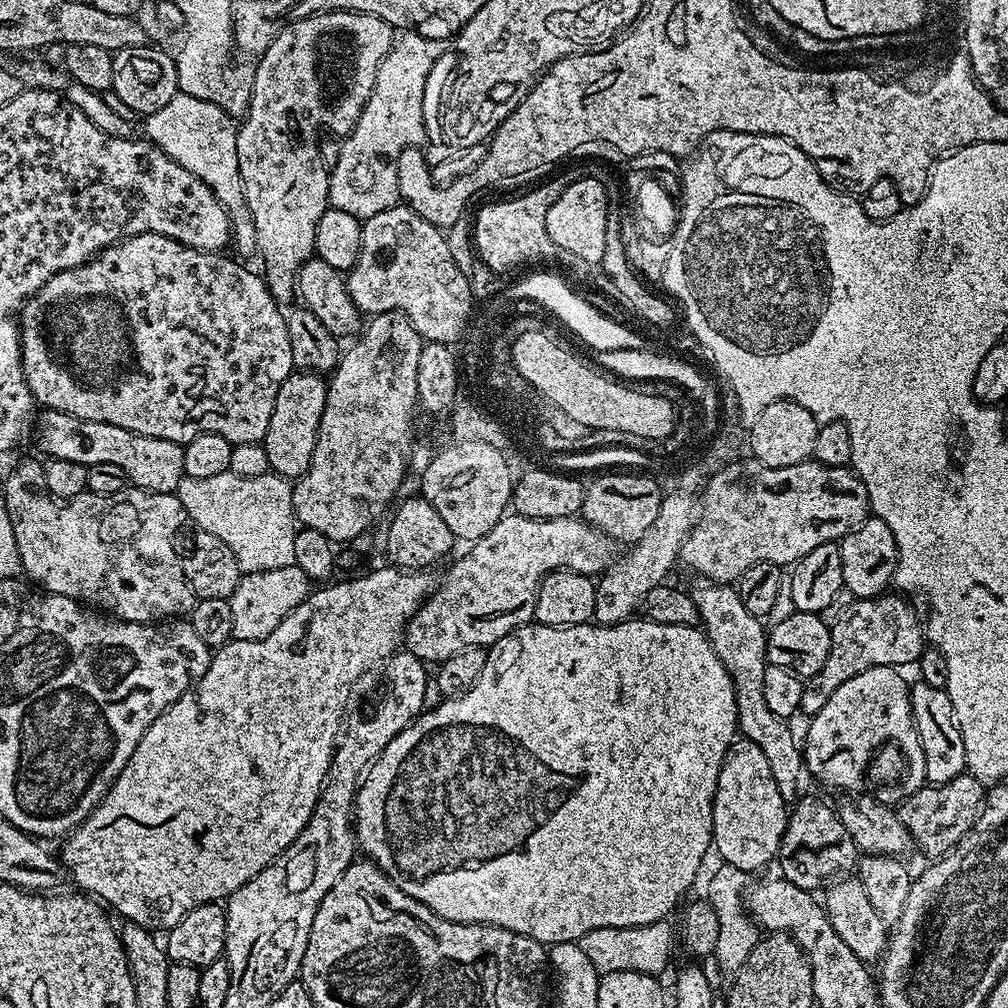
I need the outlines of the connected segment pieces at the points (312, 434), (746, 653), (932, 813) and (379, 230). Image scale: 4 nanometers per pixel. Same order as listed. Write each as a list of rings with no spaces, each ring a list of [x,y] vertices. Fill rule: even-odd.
[[[296,370],[286,378],[286,382],[282,382],[282,390],[278,390],[278,398],[274,402],[274,414],[270,414],[270,426],[262,441],[266,458],[270,458],[270,469],[277,476],[299,478],[307,472],[314,454],[327,393],[328,380],[315,372]]]
[[[704,582],[701,585],[701,588],[691,589],[690,595],[696,603],[696,609],[700,612],[700,624],[708,640],[715,644],[717,649],[728,648],[726,663],[732,685],[736,687],[734,698],[736,699],[736,723],[739,735],[743,739],[754,742],[754,746],[758,746],[758,750],[762,750],[767,764],[770,765],[770,774],[774,774],[774,782],[778,782],[778,794],[782,794],[782,798],[786,802],[795,801],[798,796],[796,787],[800,784],[800,772],[802,776],[805,771],[804,758],[801,745],[798,743],[798,736],[788,729],[789,725],[785,721],[778,719],[770,711],[770,706],[766,706],[766,698],[762,694],[762,677],[766,675],[769,665],[766,659],[766,628],[760,625],[763,624],[761,617],[750,614],[750,610],[746,610],[746,606],[742,606],[742,598],[735,587],[724,582]]]
[[[967,774],[945,784],[933,784],[917,790],[912,796],[901,799],[898,815],[902,826],[912,836],[913,845],[928,855],[939,858],[947,854],[972,828],[972,823],[984,807],[986,788],[979,780]]]
[[[393,206],[374,214],[362,224],[362,246],[356,265],[347,273],[348,293],[357,308],[364,314],[378,312],[404,312],[410,318],[420,339],[430,344],[455,345],[455,340],[463,341],[469,331],[474,315],[472,308],[472,284],[464,277],[464,272],[452,261],[452,248],[443,231],[435,224],[426,222],[412,208]]]

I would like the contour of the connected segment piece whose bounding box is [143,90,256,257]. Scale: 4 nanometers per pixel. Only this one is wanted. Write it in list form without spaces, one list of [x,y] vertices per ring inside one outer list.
[[[179,90],[174,98],[170,98],[170,102],[166,102],[166,106],[162,106],[162,110],[147,113],[143,120],[143,135],[167,156],[174,158],[174,162],[178,162],[182,170],[190,170],[194,178],[202,178],[202,182],[210,186],[218,202],[228,211],[228,221],[232,223],[230,238],[240,250],[239,255],[253,255],[256,252],[256,231],[250,206],[246,206],[246,194],[242,190],[236,141],[237,121],[226,110],[222,110],[222,106],[206,102],[202,98],[194,98]]]

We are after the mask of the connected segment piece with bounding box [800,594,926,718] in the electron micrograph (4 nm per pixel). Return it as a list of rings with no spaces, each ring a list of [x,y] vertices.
[[[888,595],[856,598],[834,616],[830,624],[832,637],[826,666],[811,676],[802,690],[800,712],[806,714],[805,717],[816,716],[818,710],[826,706],[830,694],[834,694],[842,682],[850,682],[854,674],[862,674],[862,670],[870,670],[874,666],[899,669],[900,664],[915,665],[919,661],[926,647],[926,628],[921,613],[919,616],[915,606],[907,604],[903,595]]]

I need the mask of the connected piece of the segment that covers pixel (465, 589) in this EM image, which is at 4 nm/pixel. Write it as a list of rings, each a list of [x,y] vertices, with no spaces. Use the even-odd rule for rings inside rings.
[[[506,514],[496,523],[494,530],[490,530],[490,534],[475,541],[469,548],[472,549],[461,560],[453,562],[452,569],[444,576],[444,581],[441,584],[439,581],[433,587],[432,593],[424,599],[424,605],[413,614],[408,627],[404,629],[403,643],[407,651],[413,652],[419,660],[442,662],[458,654],[458,650],[488,648],[515,628],[533,623],[536,595],[544,577],[552,572],[567,570],[596,578],[607,572],[614,563],[614,541],[609,536],[602,535],[596,528],[591,528],[582,518],[571,516],[535,520]]]

